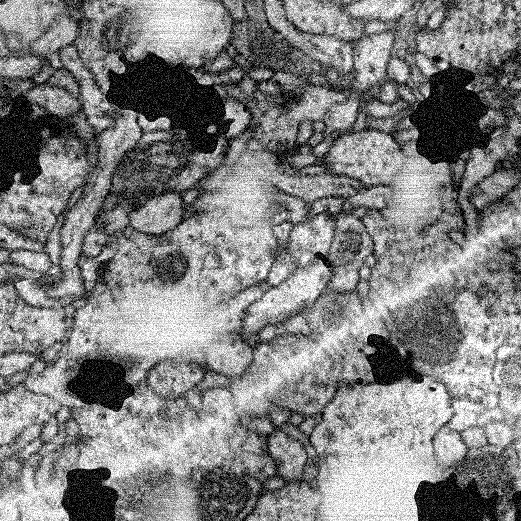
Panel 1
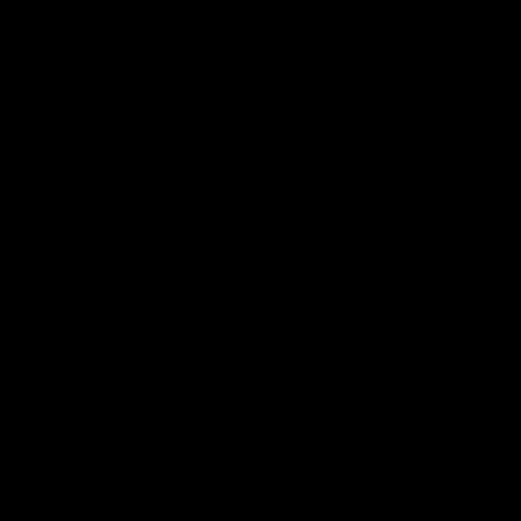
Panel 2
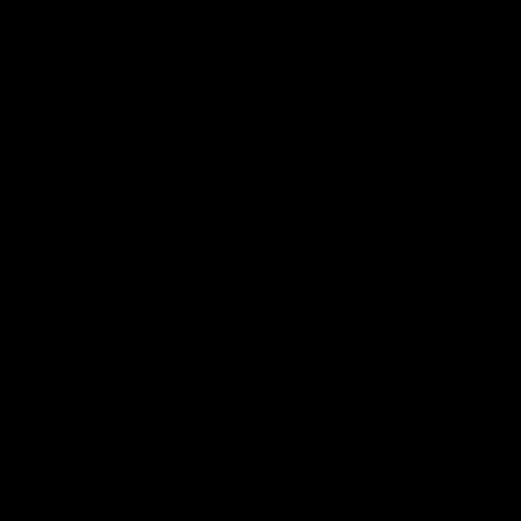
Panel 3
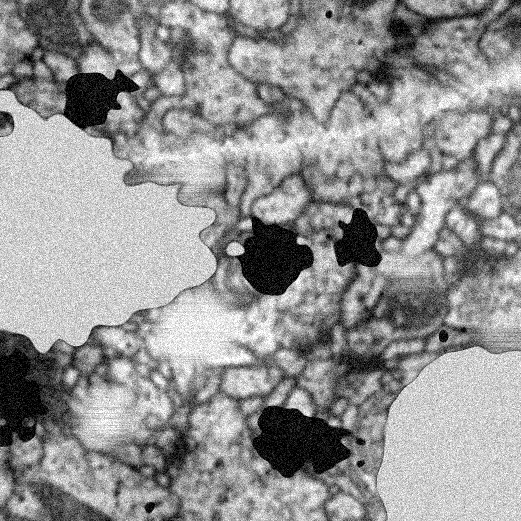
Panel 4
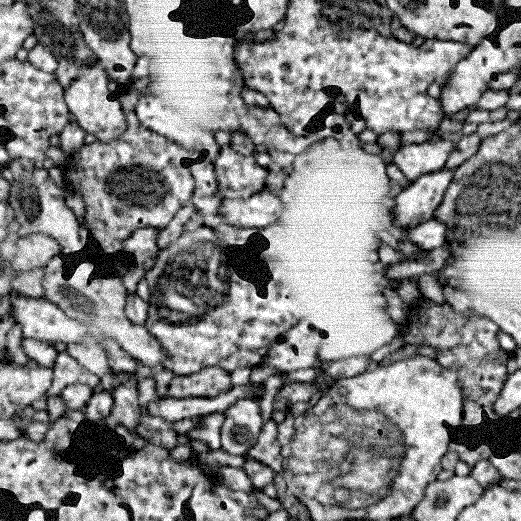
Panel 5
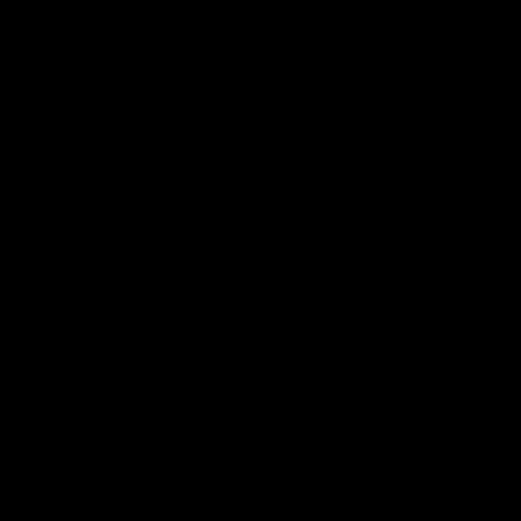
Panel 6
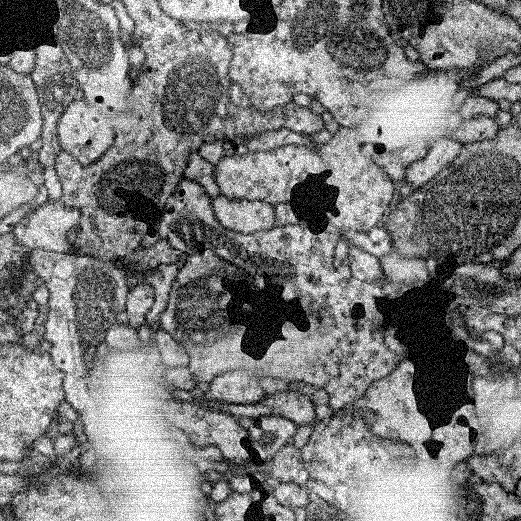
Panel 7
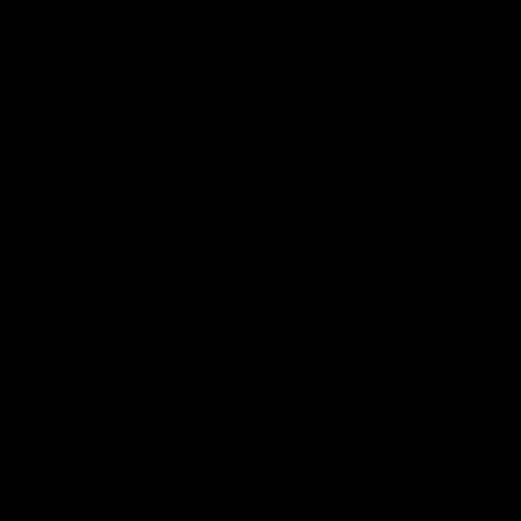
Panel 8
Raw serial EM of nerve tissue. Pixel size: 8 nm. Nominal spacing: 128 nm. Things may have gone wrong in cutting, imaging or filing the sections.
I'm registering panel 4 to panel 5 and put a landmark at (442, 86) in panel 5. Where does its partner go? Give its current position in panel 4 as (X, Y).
(457, 66)

